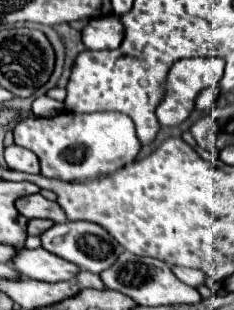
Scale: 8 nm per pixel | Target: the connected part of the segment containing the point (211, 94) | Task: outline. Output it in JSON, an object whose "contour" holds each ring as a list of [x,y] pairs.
{"contour":[[[210,86],[210,88],[204,88],[198,98],[196,98],[196,106],[202,110],[202,112],[208,112],[214,108],[214,102],[218,98],[218,86]]]}

